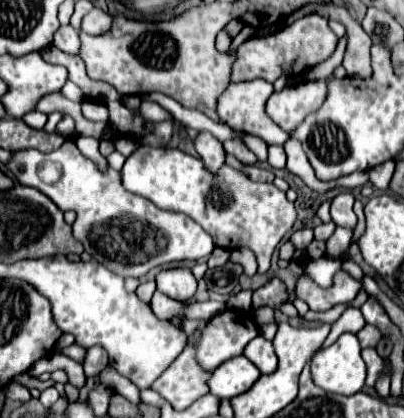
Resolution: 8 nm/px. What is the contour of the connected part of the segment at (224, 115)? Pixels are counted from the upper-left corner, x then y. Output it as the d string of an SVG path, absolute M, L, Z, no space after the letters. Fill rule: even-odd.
M253 79L253 81L245 81L245 83L233 83L229 85L229 89L221 95L217 113L223 121L227 121L229 127L235 129L243 129L255 137L261 137L265 143L269 145L283 145L289 139L289 133L281 131L279 125L275 125L267 113L265 113L265 101L269 99L269 95L273 93L273 83L265 81L265 79Z

